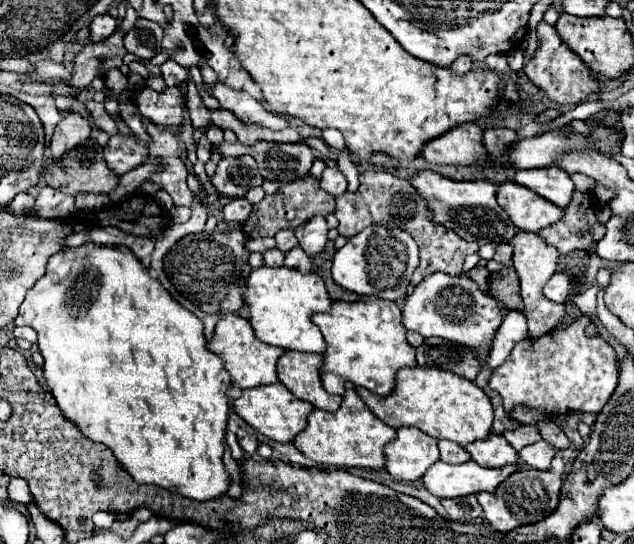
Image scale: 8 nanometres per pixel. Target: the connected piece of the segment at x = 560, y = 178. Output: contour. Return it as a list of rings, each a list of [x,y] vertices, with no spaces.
[[[553,165],[553,169],[525,169],[525,171],[519,169],[519,171],[515,171],[513,179],[519,185],[545,197],[553,205],[559,205],[561,209],[565,209],[569,205],[571,195],[575,191],[575,185],[571,181],[569,173],[555,165]]]

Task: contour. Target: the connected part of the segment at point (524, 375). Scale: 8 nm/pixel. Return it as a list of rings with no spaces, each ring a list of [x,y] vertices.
[[[581,317],[569,327],[553,329],[539,339],[523,339],[515,345],[507,361],[491,375],[489,387],[503,399],[507,413],[515,405],[535,407],[543,413],[599,413],[617,387],[617,359],[615,351],[601,337],[587,337],[585,327],[589,319]]]

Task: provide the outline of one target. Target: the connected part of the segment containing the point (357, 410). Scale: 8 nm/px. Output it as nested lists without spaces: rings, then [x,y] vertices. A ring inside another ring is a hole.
[[[345,385],[343,403],[335,413],[313,409],[307,417],[309,425],[301,435],[293,439],[293,445],[309,459],[319,465],[337,465],[337,467],[363,467],[363,469],[381,469],[385,465],[383,447],[395,437],[395,429],[377,419],[367,405],[355,393],[355,385]]]

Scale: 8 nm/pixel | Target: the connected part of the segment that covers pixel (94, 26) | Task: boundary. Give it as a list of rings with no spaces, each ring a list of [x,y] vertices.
[[[97,15],[91,25],[89,25],[89,33],[91,33],[91,41],[105,41],[109,35],[113,35],[117,31],[117,19],[111,15]]]

